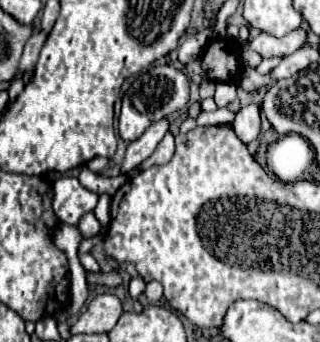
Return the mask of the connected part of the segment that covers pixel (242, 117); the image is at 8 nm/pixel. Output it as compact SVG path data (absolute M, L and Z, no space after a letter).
M249 103L239 109L235 121L233 121L233 131L243 143L251 143L257 139L261 129L261 115L259 107L255 103Z

